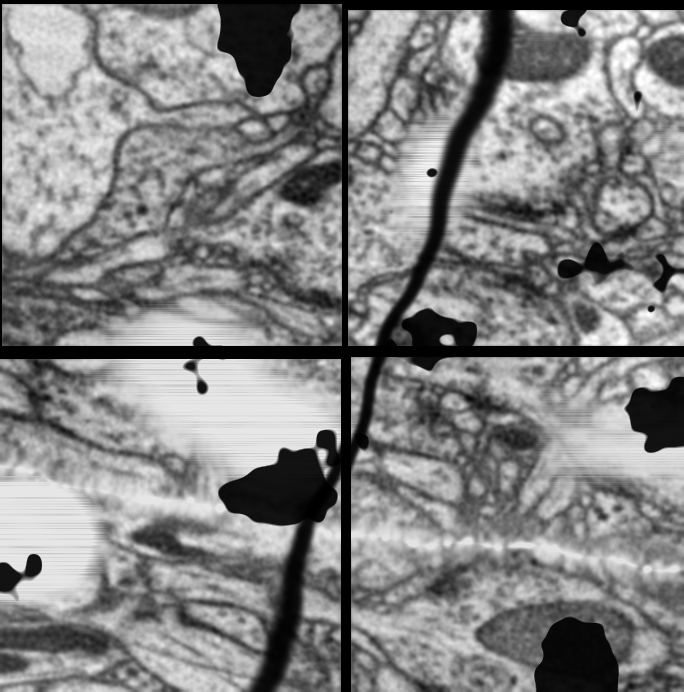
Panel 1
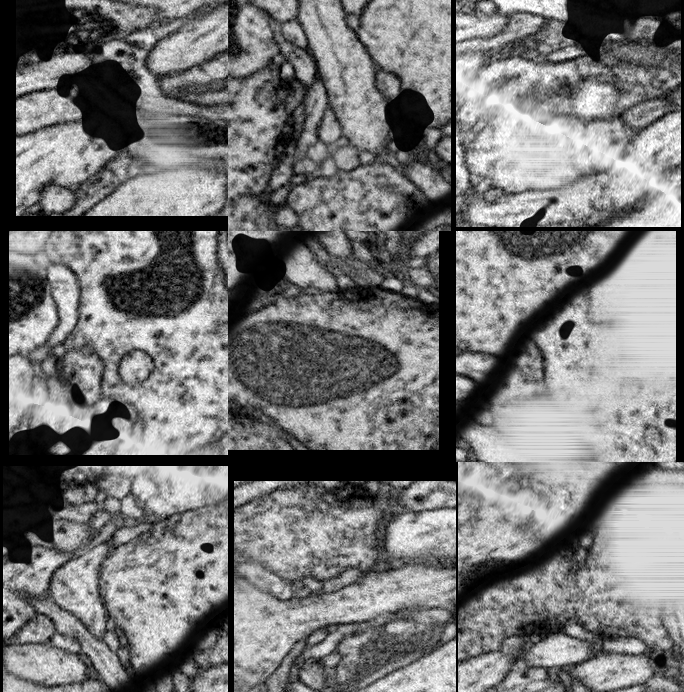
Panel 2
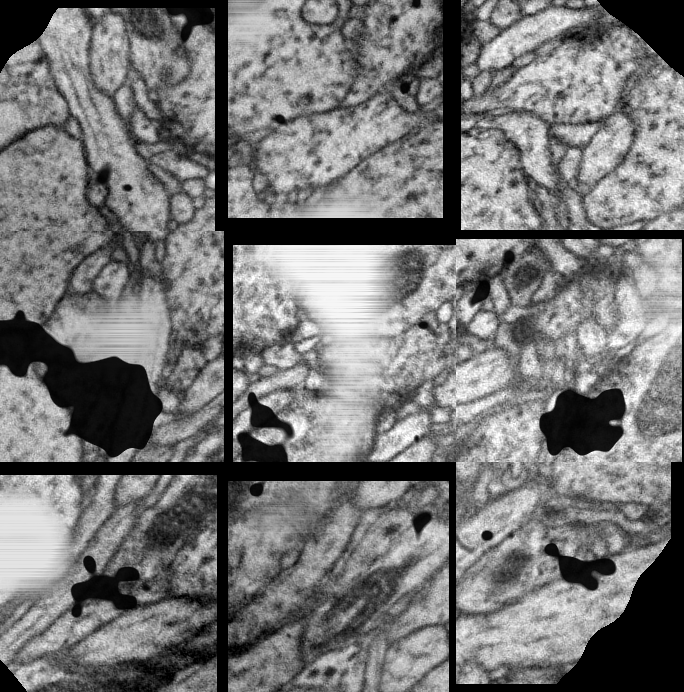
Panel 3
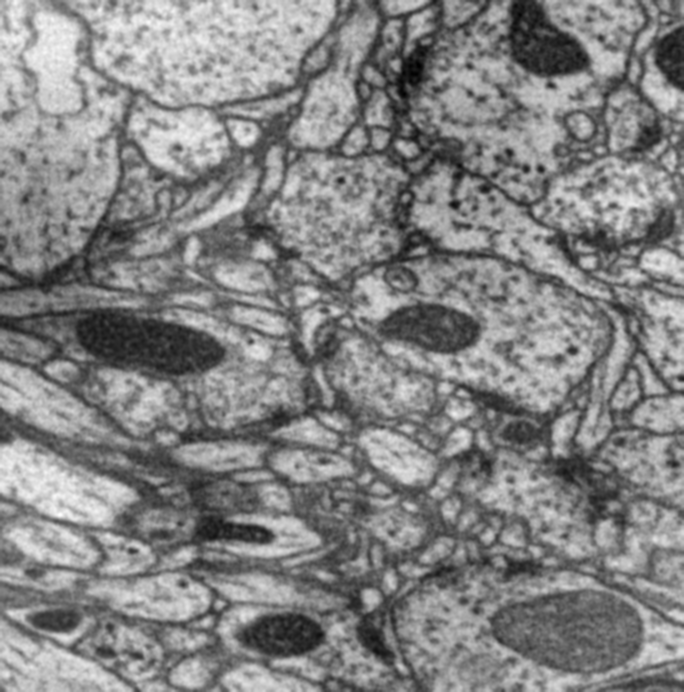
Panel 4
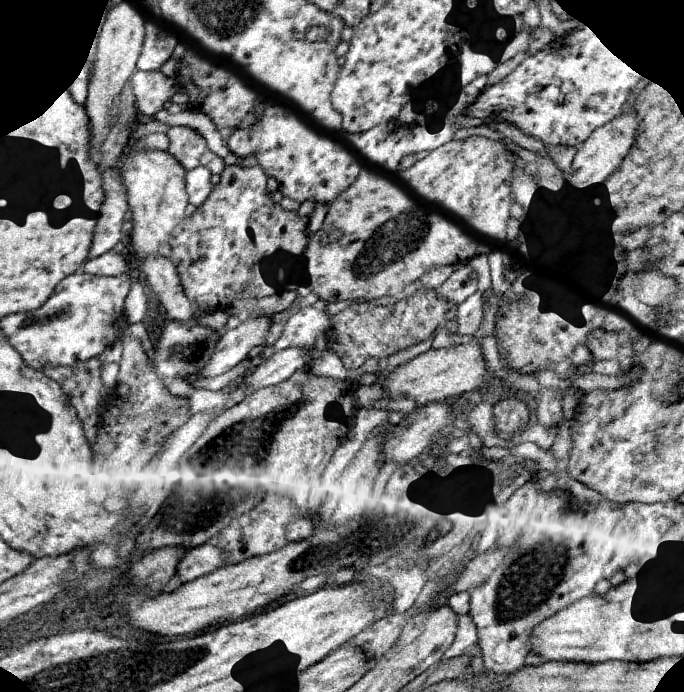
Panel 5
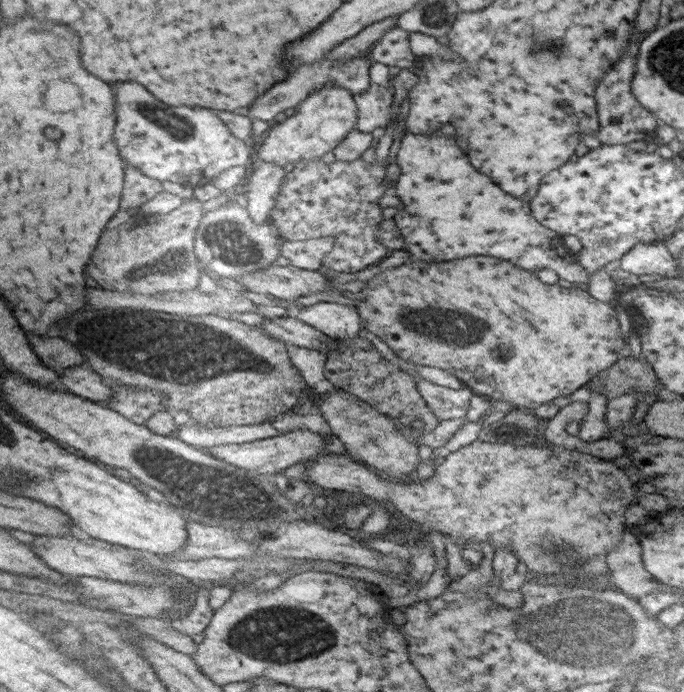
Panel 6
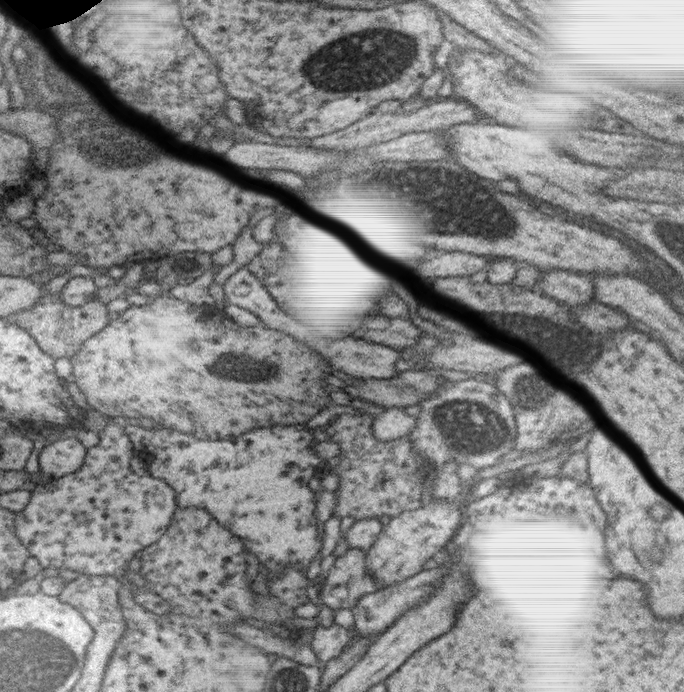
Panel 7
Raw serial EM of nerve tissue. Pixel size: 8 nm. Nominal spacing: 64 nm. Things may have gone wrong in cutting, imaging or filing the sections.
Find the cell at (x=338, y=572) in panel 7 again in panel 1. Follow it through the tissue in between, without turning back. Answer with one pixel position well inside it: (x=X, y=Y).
(x=403, y=94)

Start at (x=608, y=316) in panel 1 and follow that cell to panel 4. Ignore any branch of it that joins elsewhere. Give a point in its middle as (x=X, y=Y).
(x=596, y=423)

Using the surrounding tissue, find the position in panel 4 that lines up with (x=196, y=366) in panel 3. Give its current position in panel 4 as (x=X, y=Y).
(x=234, y=253)

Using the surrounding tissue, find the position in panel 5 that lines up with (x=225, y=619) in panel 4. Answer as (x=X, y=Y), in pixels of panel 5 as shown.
(x=481, y=611)

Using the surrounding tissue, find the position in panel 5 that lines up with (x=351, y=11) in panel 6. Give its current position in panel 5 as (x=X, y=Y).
(x=96, y=101)

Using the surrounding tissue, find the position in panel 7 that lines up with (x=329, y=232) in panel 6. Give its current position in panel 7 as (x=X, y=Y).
(x=376, y=447)

